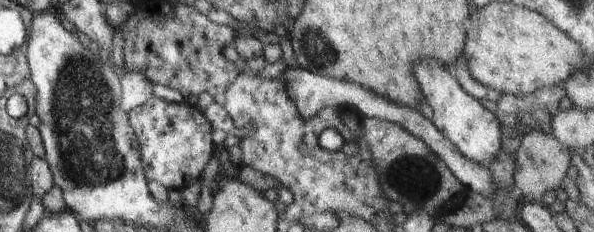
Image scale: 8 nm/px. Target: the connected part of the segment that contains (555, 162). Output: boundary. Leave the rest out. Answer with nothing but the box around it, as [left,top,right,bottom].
[514,130,572,202]

